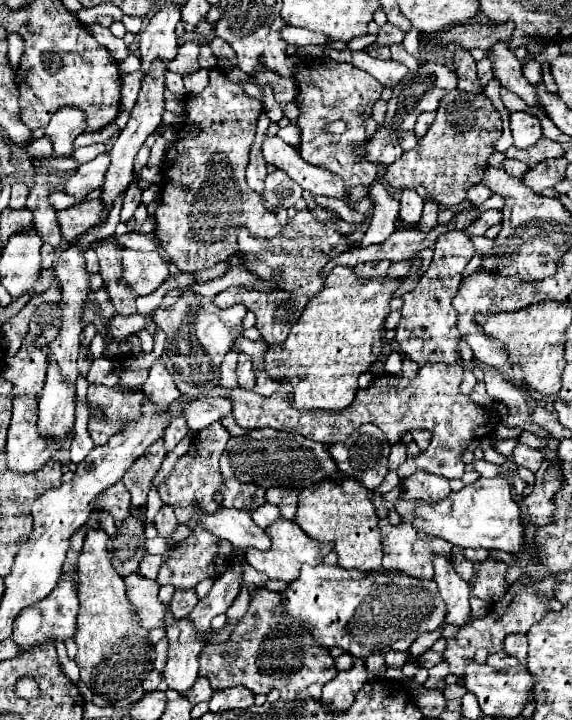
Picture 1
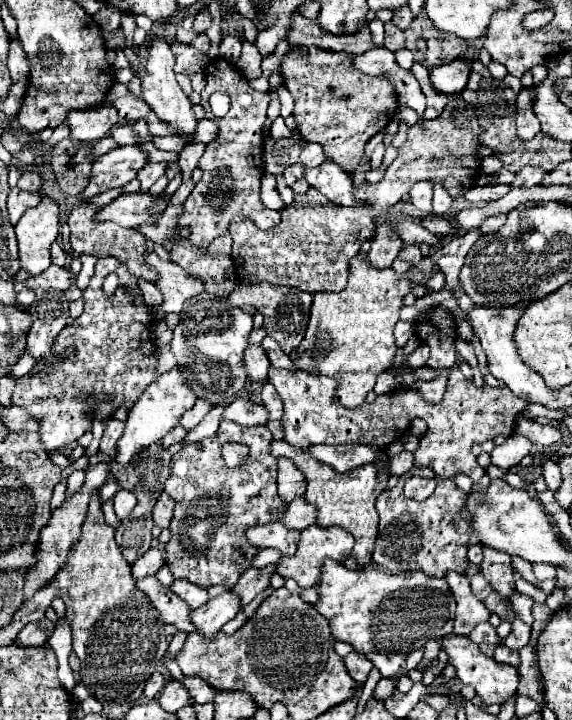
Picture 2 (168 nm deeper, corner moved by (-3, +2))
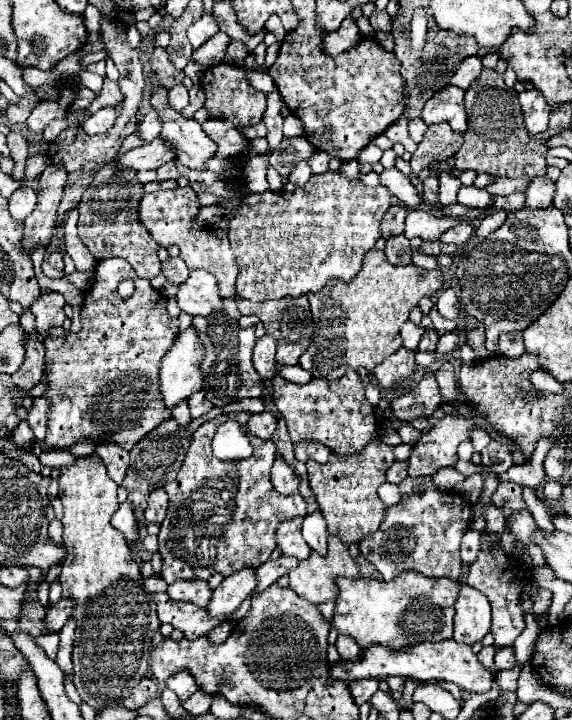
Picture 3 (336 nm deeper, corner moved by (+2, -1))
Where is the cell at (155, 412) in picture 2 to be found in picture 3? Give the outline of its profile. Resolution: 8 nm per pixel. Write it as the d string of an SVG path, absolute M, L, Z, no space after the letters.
M187 328L177 336L175 344L163 356L161 372L159 372L159 388L161 400L165 408L171 412L181 400L187 400L193 392L201 390L203 376L199 370L203 346L197 340L197 332Z

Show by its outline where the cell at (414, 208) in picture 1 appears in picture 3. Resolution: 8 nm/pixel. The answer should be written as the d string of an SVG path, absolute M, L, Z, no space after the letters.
M461 222L461 224L449 228L447 232L443 232L443 234L439 236L439 240L441 240L441 242L451 242L451 244L463 244L463 242L467 242L467 238L471 236L471 230L473 230L471 224Z

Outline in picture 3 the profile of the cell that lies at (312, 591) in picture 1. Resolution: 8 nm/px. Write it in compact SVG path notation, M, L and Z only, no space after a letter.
M401 572L391 582L375 580L375 578L337 578L335 580L339 588L339 596L335 600L335 614L331 620L331 626L339 634L347 634L355 638L355 642L361 648L369 648L373 644L381 644L387 648L407 648L413 644L421 644L425 640L429 642L441 642L445 638L453 636L453 616L455 616L455 600L459 582L449 578L429 578L421 572Z

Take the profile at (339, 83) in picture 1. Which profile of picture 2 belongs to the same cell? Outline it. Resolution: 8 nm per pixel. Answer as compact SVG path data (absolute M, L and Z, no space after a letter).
M292 46L282 59L280 73L296 103L294 119L298 131L306 141L320 143L326 159L342 165L342 169L356 169L364 155L364 145L396 115L398 95L388 77L364 75L344 52L313 51L313 46Z

